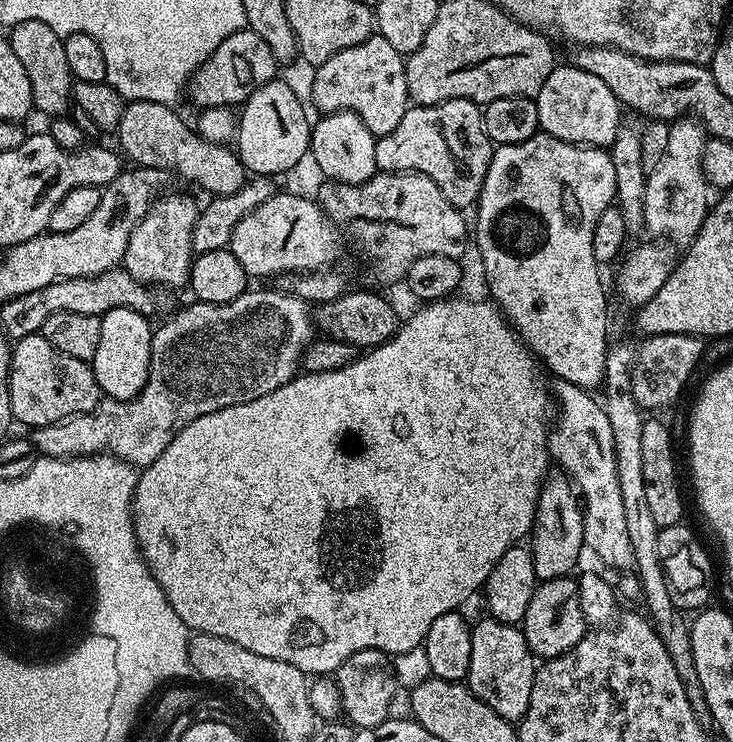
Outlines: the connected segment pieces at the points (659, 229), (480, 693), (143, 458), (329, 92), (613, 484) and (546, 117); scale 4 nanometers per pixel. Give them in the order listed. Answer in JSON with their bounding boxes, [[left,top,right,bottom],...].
[[643,118,710,246],[466,618,538,722],[30,290,314,470],[312,34,410,138],[548,379,633,568],[534,66,622,150]]

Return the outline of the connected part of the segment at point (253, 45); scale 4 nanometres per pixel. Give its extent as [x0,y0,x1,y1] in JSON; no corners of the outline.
[186,27,278,109]

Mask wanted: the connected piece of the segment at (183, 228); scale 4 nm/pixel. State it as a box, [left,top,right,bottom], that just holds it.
[122,196,198,288]

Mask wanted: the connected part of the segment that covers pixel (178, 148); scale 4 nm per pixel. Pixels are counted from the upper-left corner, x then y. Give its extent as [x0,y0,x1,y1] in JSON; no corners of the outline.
[114,100,246,197]

